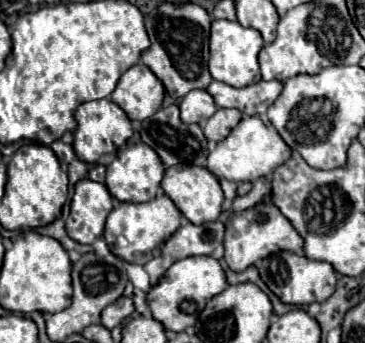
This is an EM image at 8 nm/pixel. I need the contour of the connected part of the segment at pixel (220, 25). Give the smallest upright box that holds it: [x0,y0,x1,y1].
[210,19,264,87]

